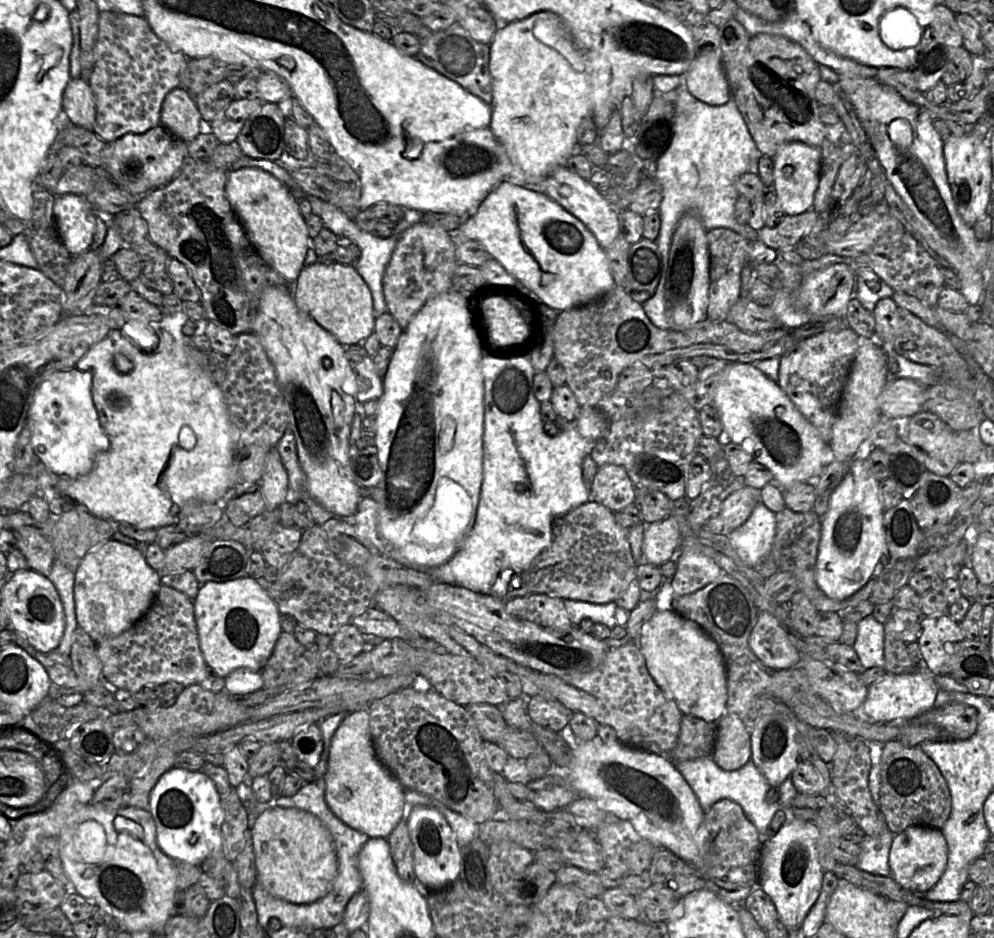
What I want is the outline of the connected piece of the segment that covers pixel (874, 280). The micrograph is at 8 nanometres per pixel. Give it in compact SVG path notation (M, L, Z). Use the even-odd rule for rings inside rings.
M858 269L853 298L858 300L865 309L873 312L880 300L892 298L893 294L894 290L872 269Z

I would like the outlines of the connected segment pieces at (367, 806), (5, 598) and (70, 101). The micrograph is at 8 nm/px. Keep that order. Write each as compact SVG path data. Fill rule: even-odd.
M367 709L350 712L334 733L329 750L328 768L323 779L325 781L325 800L332 812L350 827L371 838L387 839L400 821L406 818L406 790L375 753Z
M20 569L10 574L2 590L1 602L15 630L36 650L50 652L57 649L65 630L65 615L58 591L48 576L31 569Z
M71 77L63 92L62 111L66 113L72 124L93 130L96 106L92 90L86 80L81 77Z

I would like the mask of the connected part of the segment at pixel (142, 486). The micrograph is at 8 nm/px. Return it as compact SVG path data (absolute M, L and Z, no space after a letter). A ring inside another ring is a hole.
M112 328L110 332L98 343L92 346L88 352L76 363L76 368L81 371L90 371L93 374L91 392L94 398L96 413L100 426L107 435L108 448L101 452L95 460L92 470L76 478L66 476L59 477L59 489L77 504L85 507L96 517L110 522L129 523L141 529L158 529L172 525L176 522L181 509L190 501L198 500L206 503L222 503L228 497L230 486L230 472L235 453L237 451L237 430L231 424L224 395L220 385L214 380L184 351L183 342L176 342L174 338L164 333L159 336L160 341L152 352L145 352L131 343L121 329ZM117 353L126 355L131 359L133 368L130 372L118 372L114 365L114 356Z

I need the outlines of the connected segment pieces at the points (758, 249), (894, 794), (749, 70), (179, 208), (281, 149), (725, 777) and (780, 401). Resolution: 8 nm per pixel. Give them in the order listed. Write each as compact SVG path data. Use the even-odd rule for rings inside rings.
M714 228L707 232L710 253L710 287L707 319L721 322L727 319L732 306L741 297L742 270L750 261L752 264L775 264L779 260L779 252L766 246L761 240L746 239L728 228Z
M892 740L881 748L881 787L880 812L895 835L910 826L926 826L940 829L951 813L951 794L939 768L920 746L906 746L898 740Z
M779 35L751 36L743 53L722 57L731 98L736 102L762 156L774 158L788 142L821 147L826 125L820 120L815 89L822 79L819 64L798 43Z
M186 155L177 175L163 187L155 188L141 196L136 201L136 210L147 224L147 237L151 240L151 242L156 247L164 250L169 257L173 257L179 260L187 268L191 278L193 279L195 285L198 288L200 294L200 304L205 311L205 318L208 321L213 321L217 323L220 327L228 330L230 333L234 335L239 335L252 332L258 300L264 288L268 286L281 286L289 289L290 285L294 284L294 282L288 282L281 274L279 274L276 270L269 266L260 257L260 255L251 244L244 227L242 226L230 202L227 199L225 191L227 174L228 170L215 167L208 161L208 159L197 159Z
M264 103L250 116L239 132L236 143L244 155L276 161L285 153L284 125L288 113L283 104Z
M711 756L692 760L674 761L674 763L695 792L705 812L707 812L713 804L722 799L729 799L738 803L748 819L758 830L764 843L764 836L771 821L781 807L778 803L769 803L767 801L767 794L771 786L752 761L738 770L732 771L725 771L720 768Z
M735 362L726 365L720 376L713 406L720 413L725 438L750 453L754 462L766 466L772 472L774 482L783 490L796 483L811 482L819 477L826 466L823 455L827 444L818 430L798 411L785 391L752 364Z

